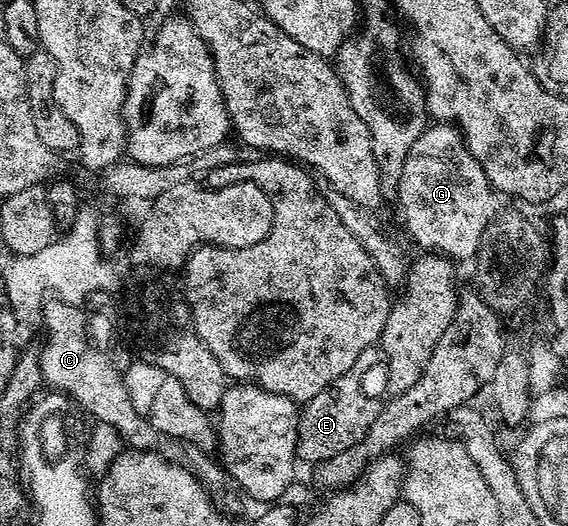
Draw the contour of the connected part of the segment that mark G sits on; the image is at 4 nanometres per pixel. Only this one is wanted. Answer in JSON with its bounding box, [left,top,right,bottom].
[397,123,498,261]

